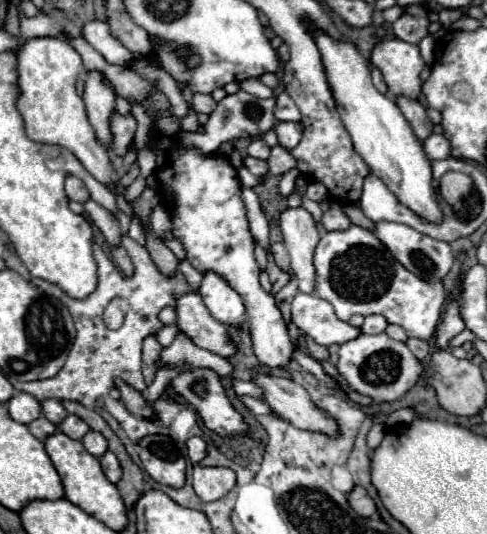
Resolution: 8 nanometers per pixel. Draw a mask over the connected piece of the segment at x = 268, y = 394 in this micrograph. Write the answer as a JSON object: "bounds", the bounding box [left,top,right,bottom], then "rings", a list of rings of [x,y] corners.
{"bounds":[253,373,337,435],"rings":[[[253,373],[253,383],[263,391],[263,401],[275,415],[299,429],[337,435],[337,425],[321,409],[317,409],[309,393],[291,379]]]}

